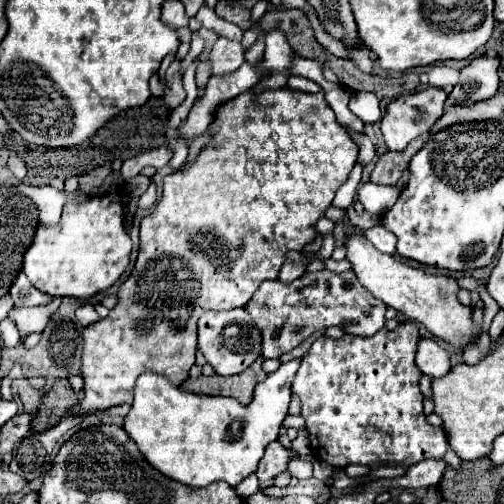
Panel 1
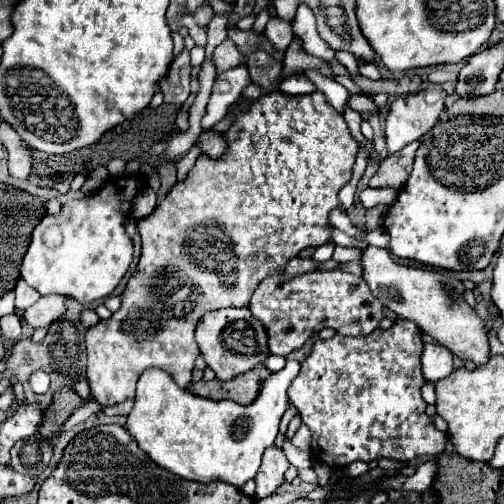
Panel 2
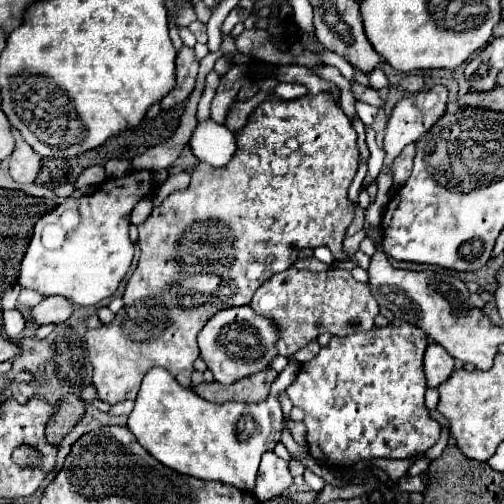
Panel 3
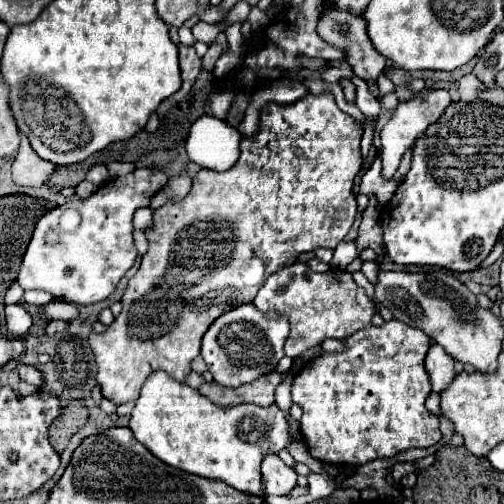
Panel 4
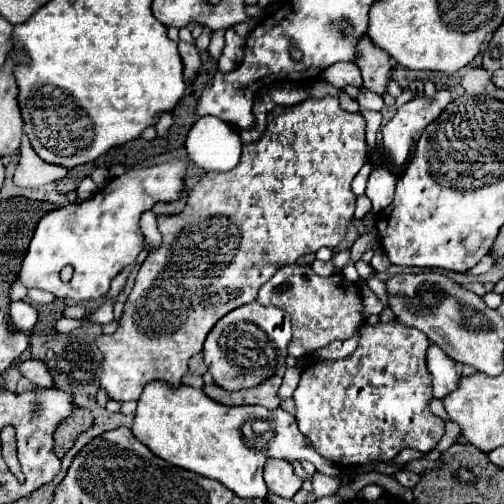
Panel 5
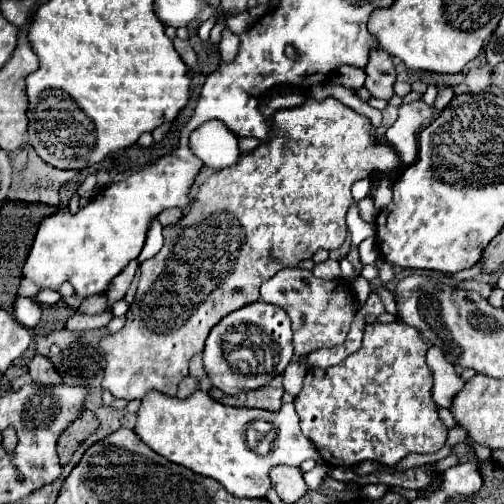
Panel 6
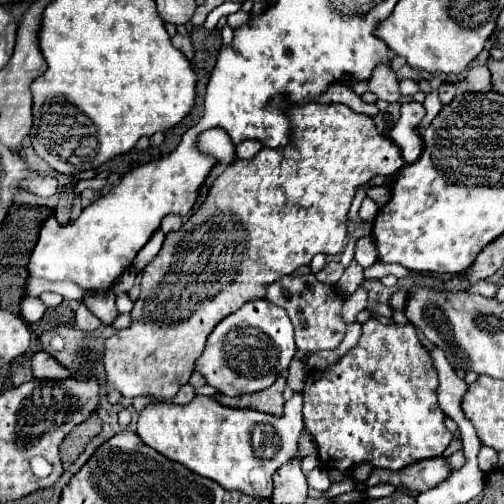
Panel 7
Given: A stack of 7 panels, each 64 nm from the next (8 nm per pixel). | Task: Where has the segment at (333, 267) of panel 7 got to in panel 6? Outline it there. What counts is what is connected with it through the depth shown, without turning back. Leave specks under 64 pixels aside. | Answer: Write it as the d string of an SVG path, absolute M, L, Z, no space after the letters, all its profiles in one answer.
M326 260L326 262L320 262L314 266L314 276L316 278L324 278L324 280L330 280L330 278L340 278L340 264L336 260Z

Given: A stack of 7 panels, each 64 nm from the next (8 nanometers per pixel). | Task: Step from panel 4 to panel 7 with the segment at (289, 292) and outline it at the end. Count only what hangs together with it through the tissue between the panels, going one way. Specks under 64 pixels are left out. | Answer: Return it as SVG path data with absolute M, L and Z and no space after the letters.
M302 274L302 276L282 276L280 280L272 282L266 286L266 300L282 306L292 324L294 324L294 340L296 340L296 348L304 354L312 354L318 350L334 350L346 334L348 324L342 318L342 306L344 300L338 294L338 288L318 282L314 274Z

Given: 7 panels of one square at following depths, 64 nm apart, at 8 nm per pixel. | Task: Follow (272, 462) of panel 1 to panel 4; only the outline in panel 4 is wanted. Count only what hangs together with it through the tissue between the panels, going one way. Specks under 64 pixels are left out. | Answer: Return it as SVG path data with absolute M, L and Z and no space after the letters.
M268 454L262 460L262 498L286 496L296 486L296 472L286 466L276 454Z

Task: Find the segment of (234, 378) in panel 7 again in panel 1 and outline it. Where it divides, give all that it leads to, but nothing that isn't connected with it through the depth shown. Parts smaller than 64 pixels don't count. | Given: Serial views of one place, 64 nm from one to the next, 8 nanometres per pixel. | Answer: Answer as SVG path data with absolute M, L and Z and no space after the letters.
M242 308L230 312L204 312L198 320L198 348L206 356L208 364L212 364L216 374L240 374L260 354L260 330Z

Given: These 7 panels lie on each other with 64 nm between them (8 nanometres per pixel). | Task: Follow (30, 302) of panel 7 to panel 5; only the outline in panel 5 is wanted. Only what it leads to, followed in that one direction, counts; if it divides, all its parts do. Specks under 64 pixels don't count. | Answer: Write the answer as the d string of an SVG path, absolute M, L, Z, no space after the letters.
M12 302L8 316L10 316L12 328L20 330L20 332L30 332L36 324L36 318L38 318L36 308L30 306L28 302Z

